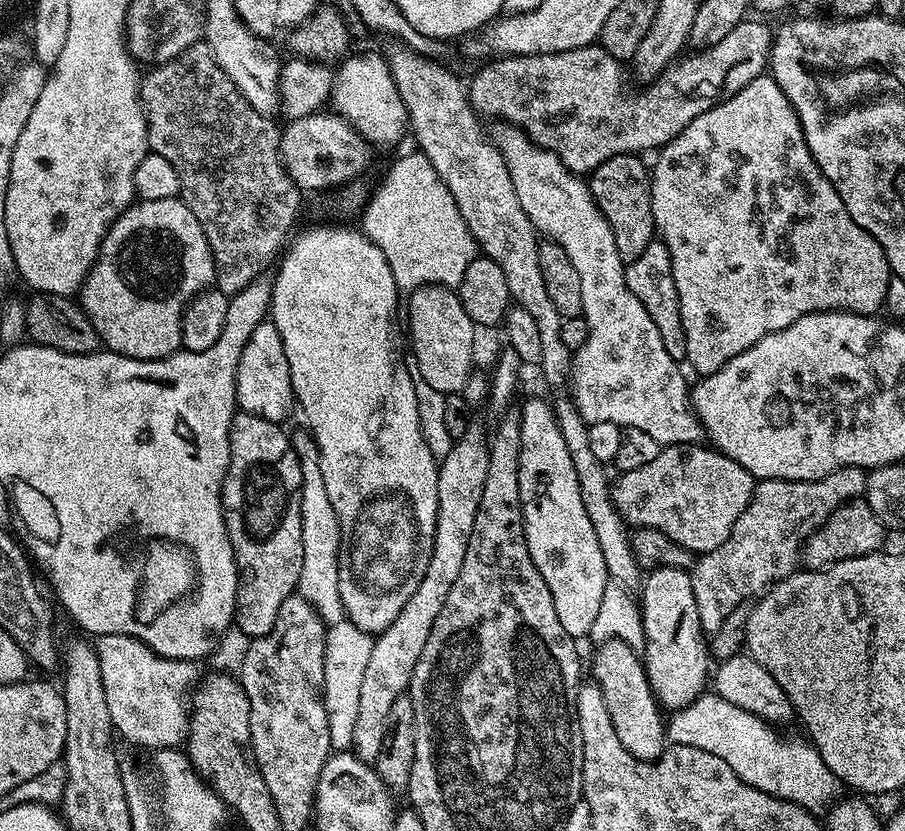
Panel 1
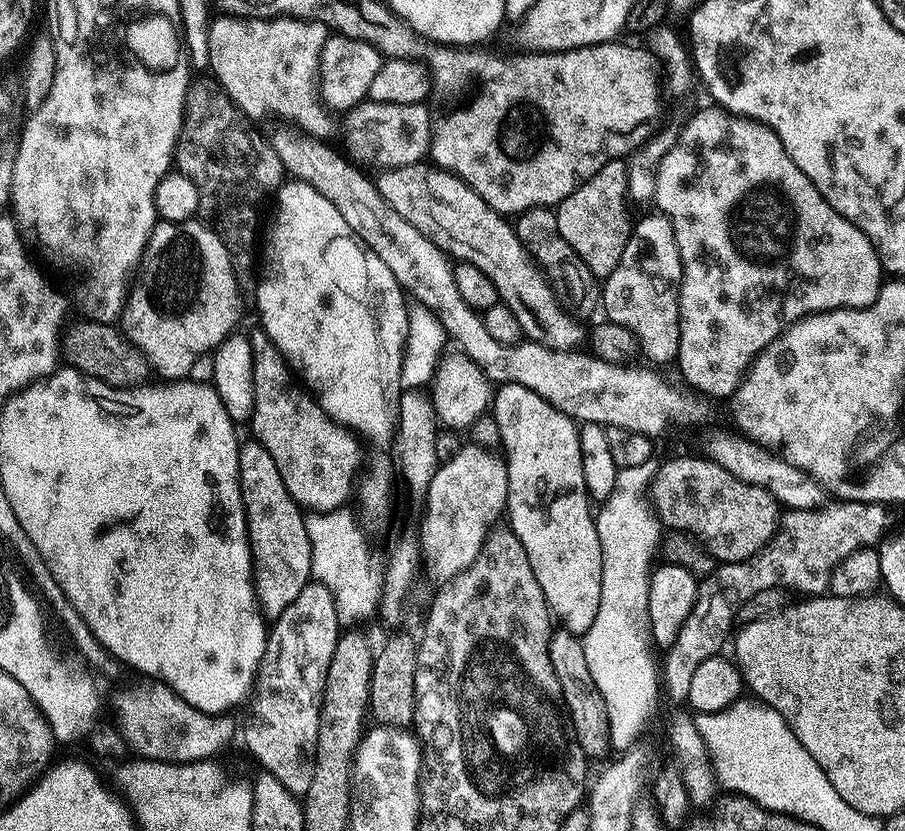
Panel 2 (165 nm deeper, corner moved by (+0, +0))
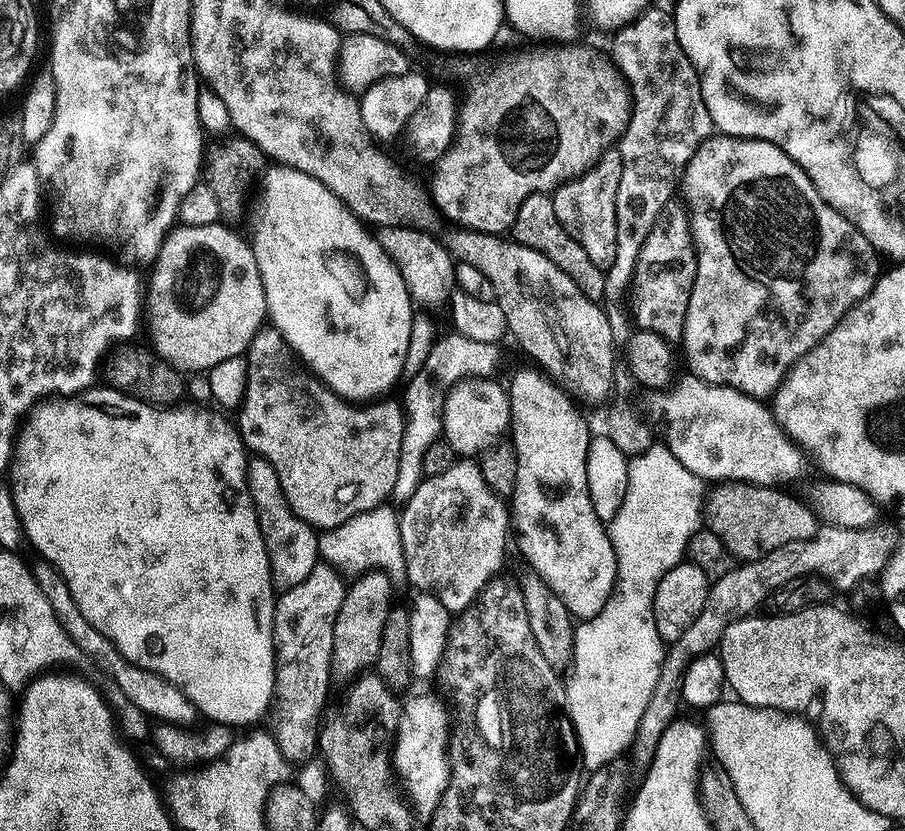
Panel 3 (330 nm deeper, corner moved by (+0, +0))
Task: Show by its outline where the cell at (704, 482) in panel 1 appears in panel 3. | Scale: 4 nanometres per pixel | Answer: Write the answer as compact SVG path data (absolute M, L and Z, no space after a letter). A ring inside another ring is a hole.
M724 482L707 493L704 505L707 531L718 534L737 561L757 560L790 542L809 540L818 531L818 517L811 507L786 496L785 491L759 485Z

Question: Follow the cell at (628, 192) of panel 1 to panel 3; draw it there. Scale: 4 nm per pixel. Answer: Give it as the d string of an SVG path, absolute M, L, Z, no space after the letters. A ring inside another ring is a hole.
M619 147L605 149L591 168L563 181L551 193L554 214L562 222L564 233L580 247L583 259L599 270L607 270L614 262L614 246L618 246L616 199L618 182L622 182L622 154Z

